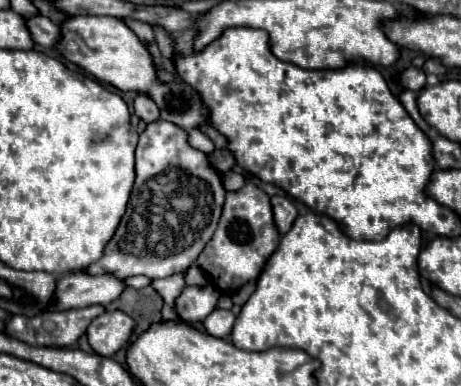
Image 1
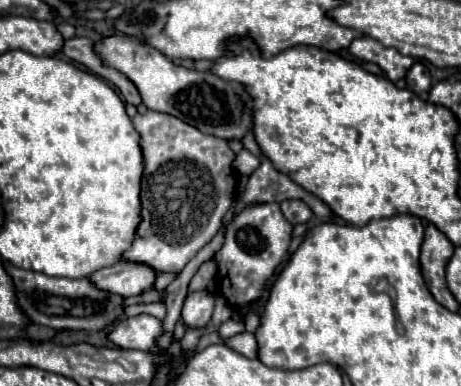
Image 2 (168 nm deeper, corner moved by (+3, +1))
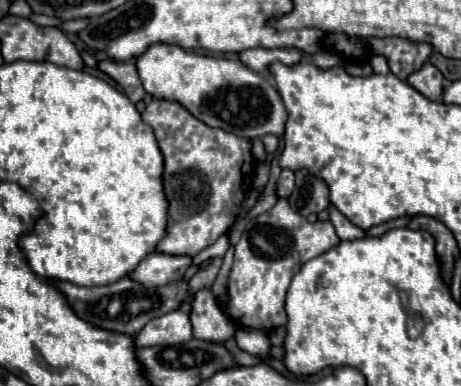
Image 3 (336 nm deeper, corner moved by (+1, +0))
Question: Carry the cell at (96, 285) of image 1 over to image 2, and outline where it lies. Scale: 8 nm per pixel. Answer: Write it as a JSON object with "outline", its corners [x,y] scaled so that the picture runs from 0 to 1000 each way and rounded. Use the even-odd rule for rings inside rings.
{"outline":[[[258,679],[236,694],[219,694],[189,715],[206,746],[223,746],[223,756],[249,756],[258,767],[297,767],[315,746],[332,741],[336,705],[310,684]]]}

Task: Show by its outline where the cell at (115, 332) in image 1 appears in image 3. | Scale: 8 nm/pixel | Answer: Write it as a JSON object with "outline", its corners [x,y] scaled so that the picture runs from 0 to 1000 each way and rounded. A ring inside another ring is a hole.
{"outline":[[[371,806],[354,821],[323,832],[302,863],[293,863],[297,899],[328,894],[388,894],[419,878],[419,847],[410,816],[397,806]]]}

